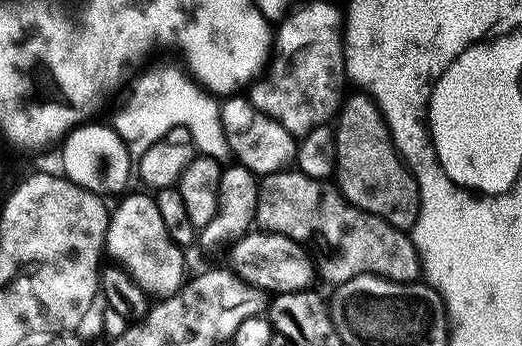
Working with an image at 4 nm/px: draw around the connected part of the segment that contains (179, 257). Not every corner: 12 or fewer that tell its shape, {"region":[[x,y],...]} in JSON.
{"region":[[124,194],[106,254],[148,296],[185,282],[184,252],[154,198]]}

